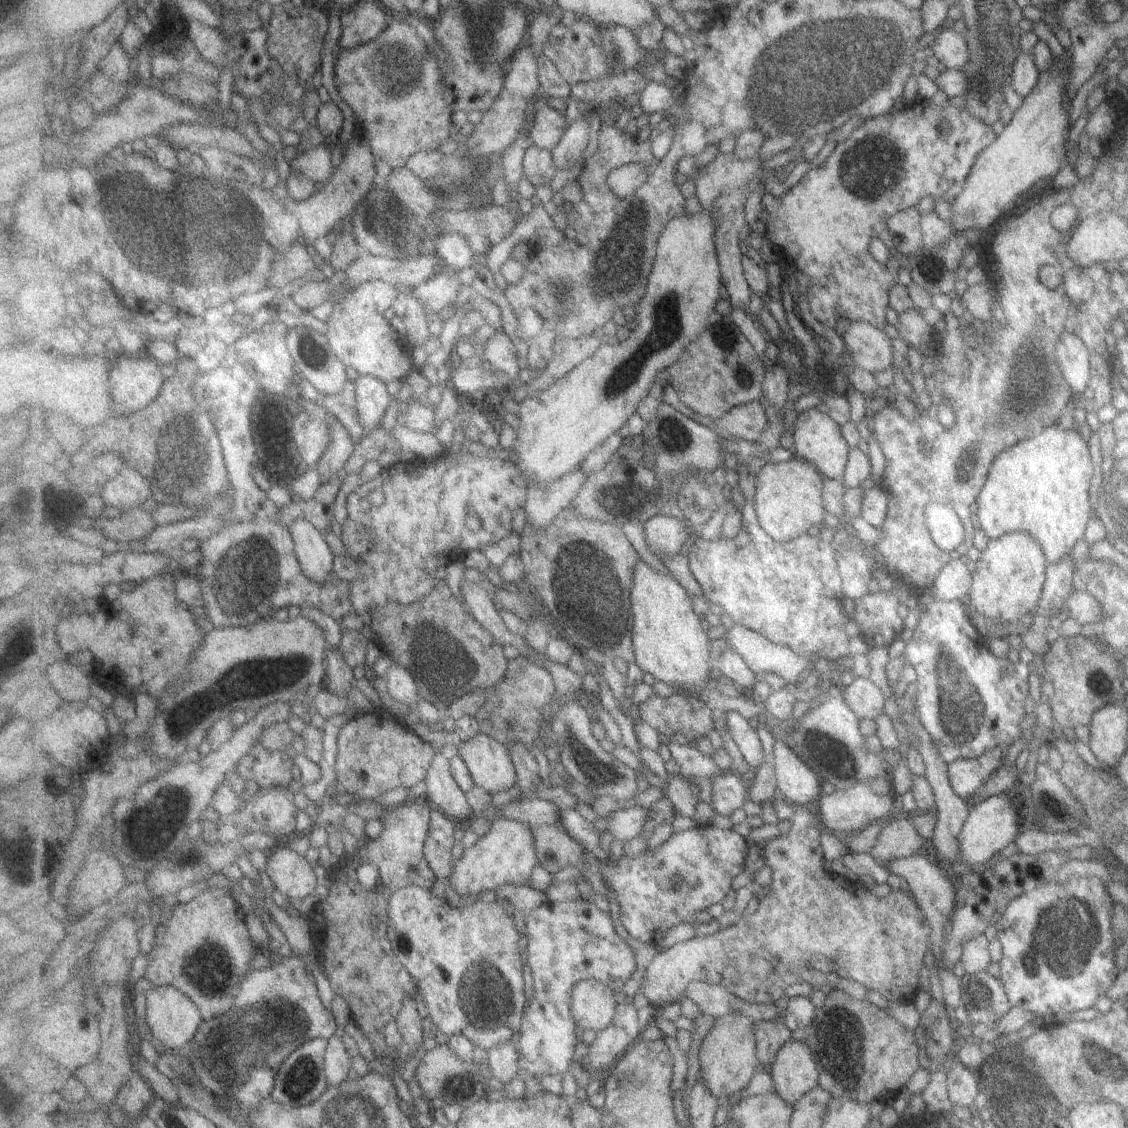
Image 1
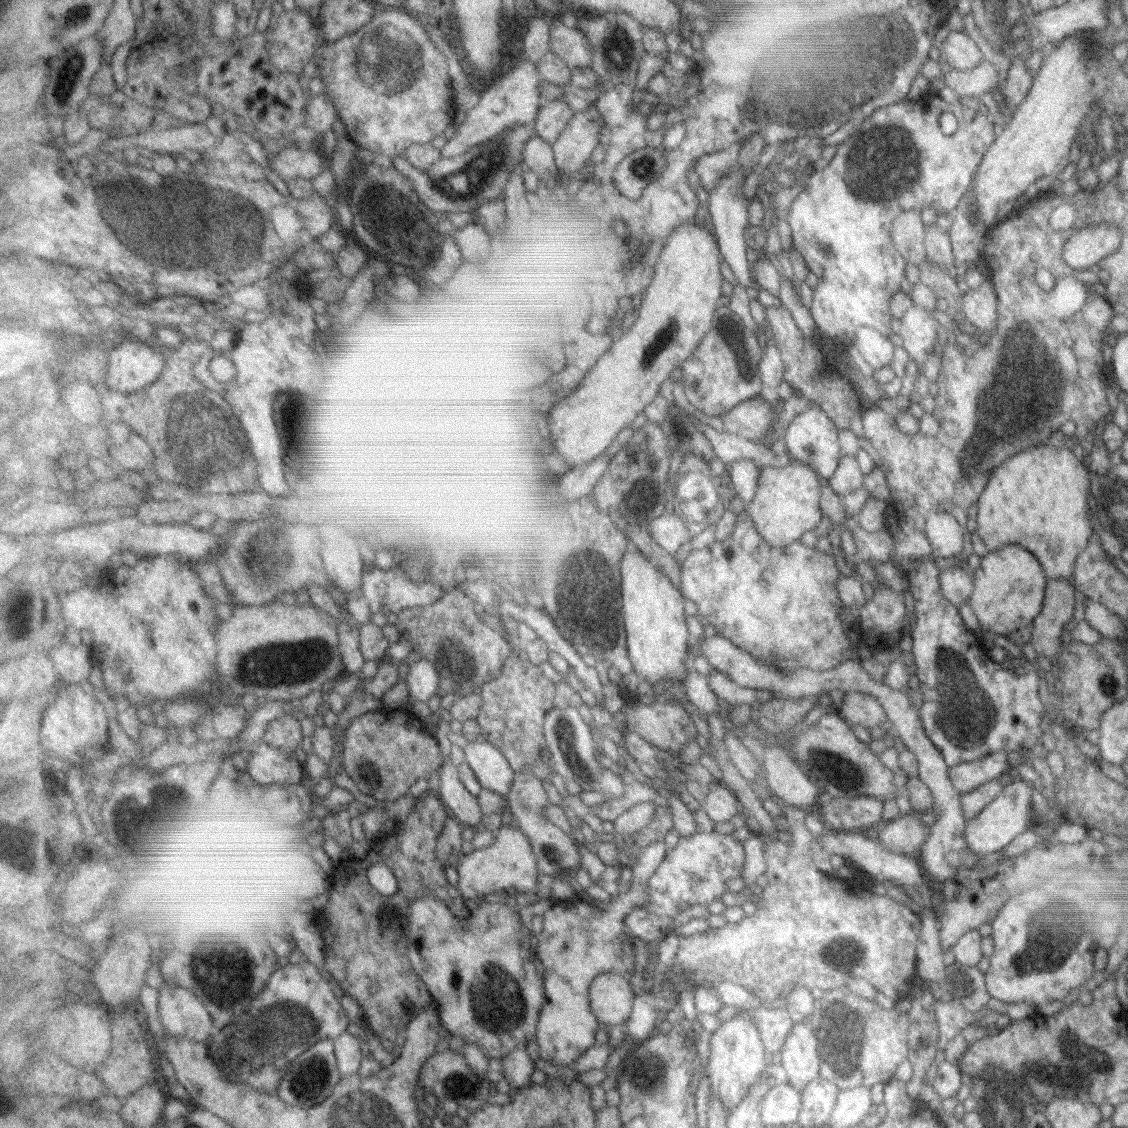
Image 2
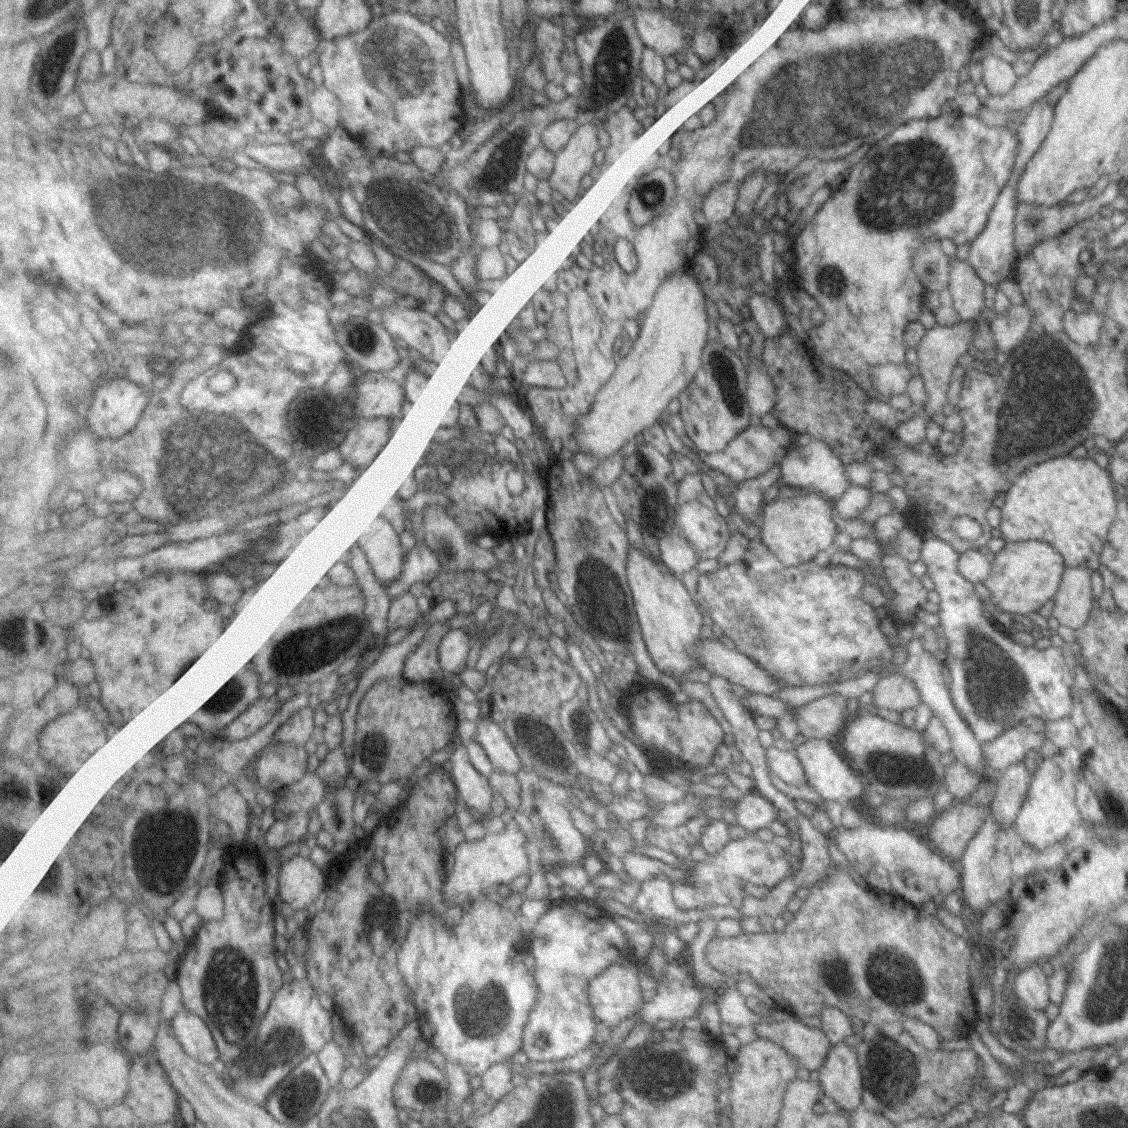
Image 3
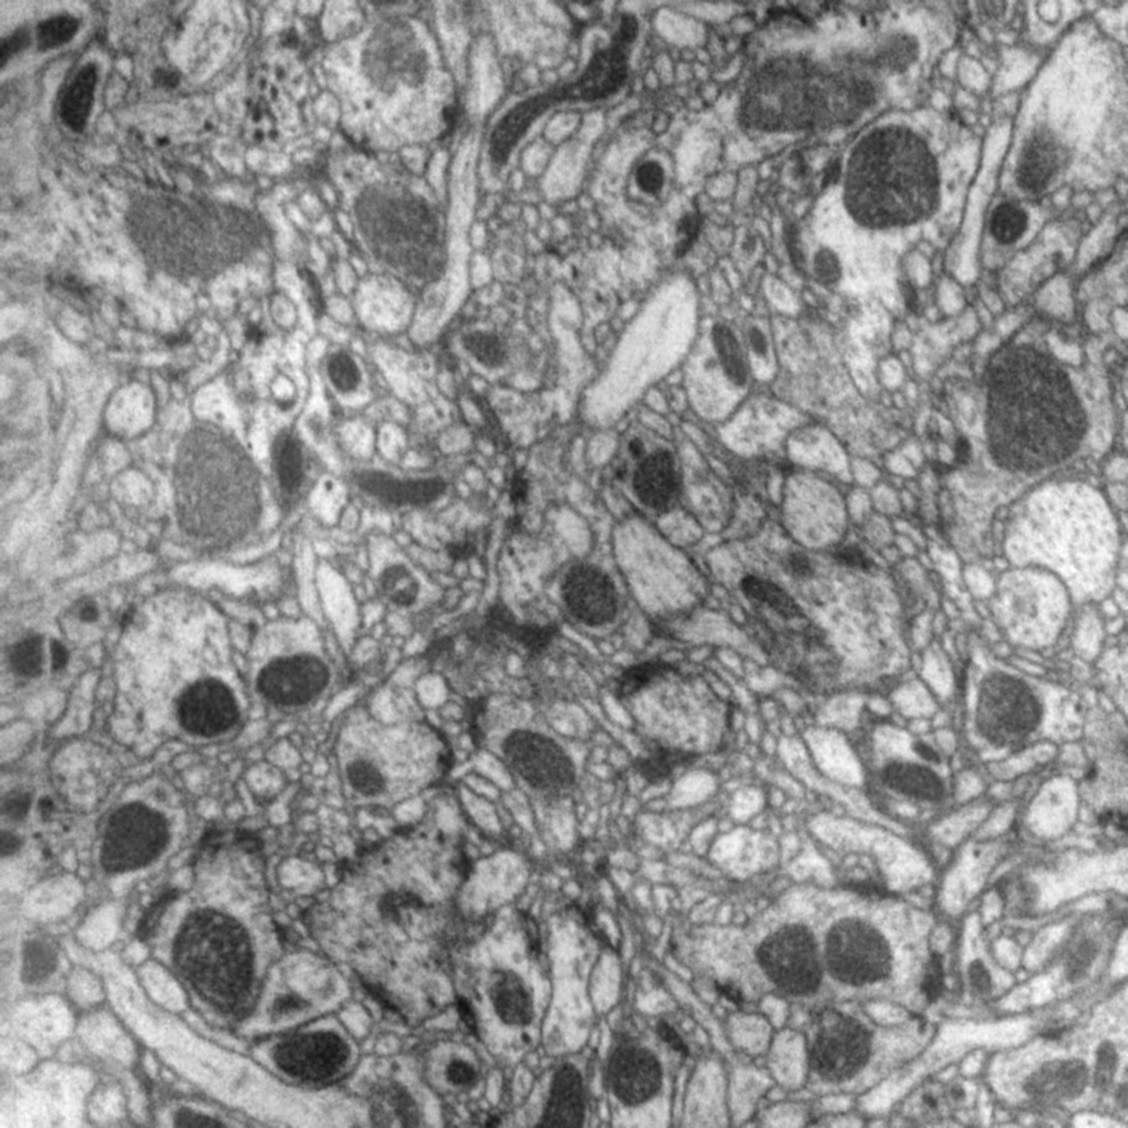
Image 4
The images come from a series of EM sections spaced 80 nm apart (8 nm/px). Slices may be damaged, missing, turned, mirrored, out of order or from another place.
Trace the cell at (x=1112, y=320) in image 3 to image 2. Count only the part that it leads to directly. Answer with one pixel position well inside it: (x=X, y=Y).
(x=1008, y=396)

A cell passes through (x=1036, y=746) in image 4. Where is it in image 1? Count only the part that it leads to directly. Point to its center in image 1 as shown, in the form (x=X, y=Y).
(x=964, y=776)

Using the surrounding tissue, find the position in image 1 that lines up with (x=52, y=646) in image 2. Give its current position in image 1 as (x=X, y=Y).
(x=55, y=664)

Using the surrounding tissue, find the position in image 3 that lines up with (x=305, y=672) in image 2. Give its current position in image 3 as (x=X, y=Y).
(x=323, y=656)

